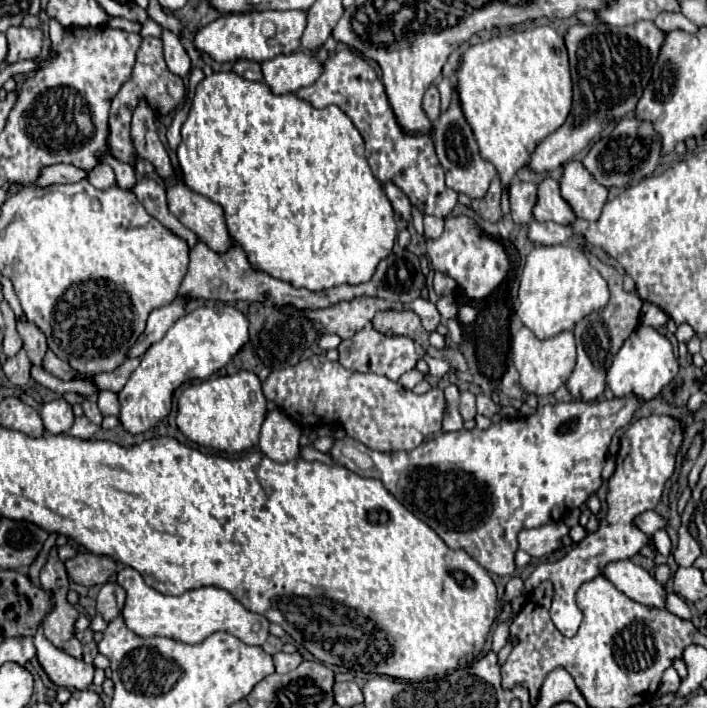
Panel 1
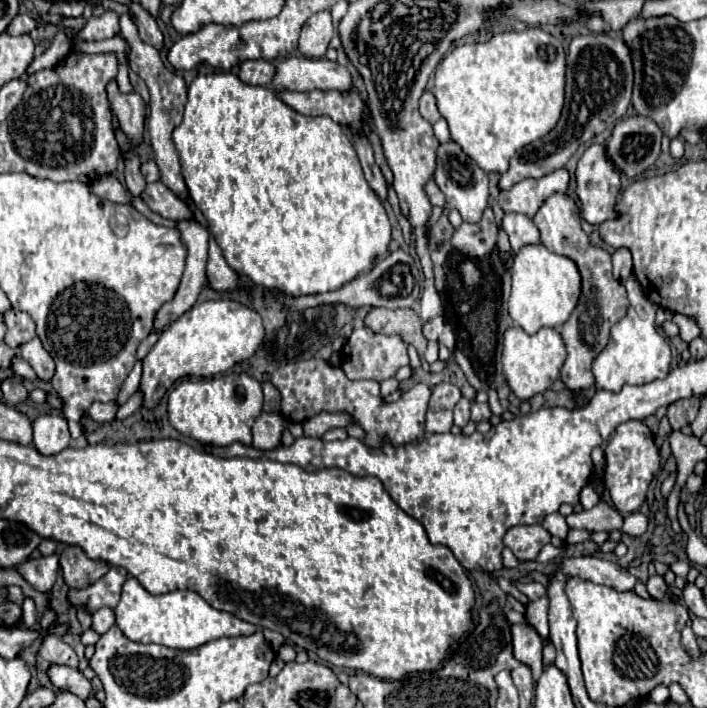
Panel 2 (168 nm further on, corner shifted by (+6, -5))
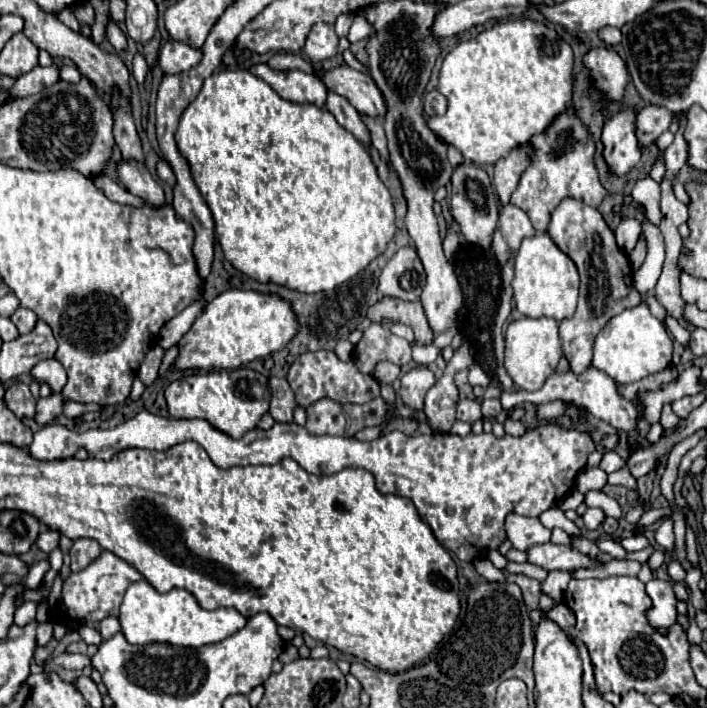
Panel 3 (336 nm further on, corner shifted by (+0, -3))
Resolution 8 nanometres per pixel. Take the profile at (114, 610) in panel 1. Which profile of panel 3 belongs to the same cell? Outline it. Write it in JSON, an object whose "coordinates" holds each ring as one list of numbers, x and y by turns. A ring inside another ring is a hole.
{"coordinates":[[106,617,106,619,102,619,100,625,98,625,98,631,100,631,102,639,110,639,112,635,116,635,120,631,118,617]]}

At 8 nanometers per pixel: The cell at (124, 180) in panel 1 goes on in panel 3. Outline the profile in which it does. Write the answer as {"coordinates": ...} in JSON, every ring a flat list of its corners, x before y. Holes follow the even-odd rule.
{"coordinates":[[66,7,57,15,58,19,67,25,70,29,75,32,80,32,81,26,75,17,74,11,71,7]]}

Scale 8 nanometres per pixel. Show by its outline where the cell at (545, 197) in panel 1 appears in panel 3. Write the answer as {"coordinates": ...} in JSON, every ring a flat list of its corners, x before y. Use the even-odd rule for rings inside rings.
{"coordinates":[[564,199,552,211,548,235,576,263,580,273,578,309,572,319,560,321,560,339,564,347,564,357,570,363,570,371,578,375,592,365,592,345,598,331,602,331,602,327,614,315,622,313,628,307,636,307,642,297,634,287,630,275,632,267,626,253,618,249,614,233,608,229,602,215,594,207,588,207,578,199]]}

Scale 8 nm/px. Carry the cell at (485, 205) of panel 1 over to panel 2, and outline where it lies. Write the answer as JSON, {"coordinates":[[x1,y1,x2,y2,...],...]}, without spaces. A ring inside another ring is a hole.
{"coordinates":[[488,207,478,225,462,223,460,229,456,229,456,233,452,235,450,245,452,249,458,249,468,257,484,257,490,255,490,251,496,247,496,237,498,225,494,221,492,209]]}

